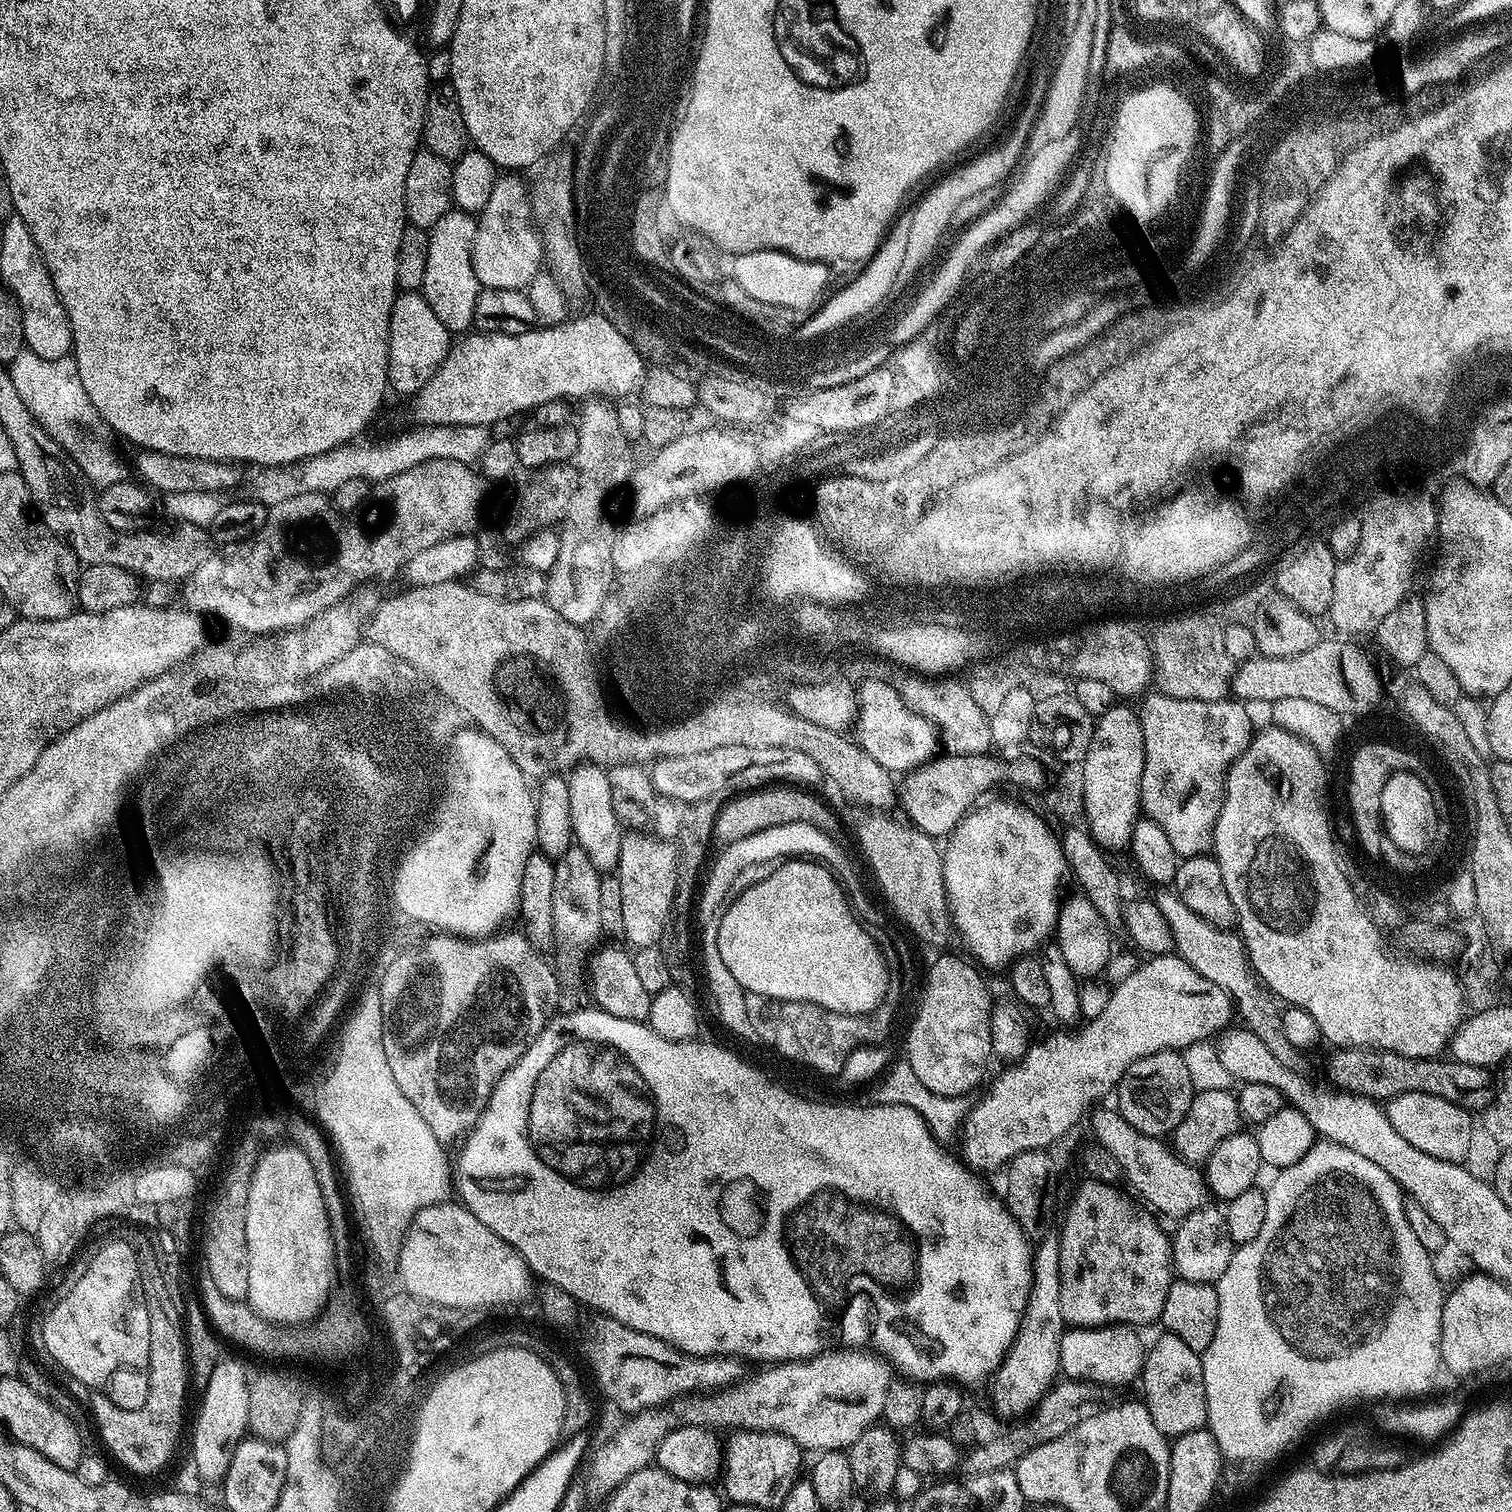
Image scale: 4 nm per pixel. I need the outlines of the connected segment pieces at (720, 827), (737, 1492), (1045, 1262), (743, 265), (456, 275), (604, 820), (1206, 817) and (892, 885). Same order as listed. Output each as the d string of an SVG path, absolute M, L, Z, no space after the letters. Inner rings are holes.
M765 786L737 796L740 796L737 800L729 799L716 816L712 839L716 844L720 843L720 846L742 842L742 838L750 838L750 834L787 824L814 826L814 830L822 830L822 834L839 837L839 818L812 793L812 790L805 790L800 786Z
M755 1428L732 1430L727 1436L728 1441L725 1439L722 1444L723 1495L733 1504L749 1504L761 1510L780 1508L791 1487L802 1476L800 1445L795 1444L789 1436Z
M1050 1230L1040 1237L1032 1254L1032 1285L1026 1302L1026 1310L1020 1319L1020 1325L1016 1331L1014 1342L1004 1355L1000 1367L991 1377L992 1404L1000 1416L1020 1416L1023 1412L1029 1412L1039 1405L1040 1401L1048 1395L1054 1381L1060 1372L1060 1343L1066 1331L1066 1325L1062 1318L1062 1246L1060 1245L1060 1233Z
M767 248L753 252L737 252L731 257L730 276L746 295L762 306L777 304L780 308L809 307L808 309L811 309L821 303L822 297L833 286L850 281L859 275L875 254L876 251L869 251L855 258L818 258L816 260L812 255L798 254L792 250ZM831 284L834 285L831 286Z
M453 210L442 214L442 218L438 218L438 222L427 229L428 253L422 295L450 334L464 334L473 327L474 306L482 291L472 265L476 221L477 217L471 212Z
M581 762L571 769L567 773L568 785L570 786L570 818L572 819L572 834L575 840L575 843L582 849L586 850L586 854L590 854L590 860L594 862L594 866L602 874L608 874L613 871L620 863L620 851L622 850L623 842L623 833L617 831L616 821L619 820L618 816L615 814L614 802L611 798L611 788L610 788L610 778L608 777L607 771L599 764L589 764L587 762Z
M1159 690L1153 693L1153 696L1145 695L1144 705L1138 708L1144 739L1140 806L1147 819L1158 822L1158 826L1166 830L1170 843L1180 857L1203 856L1212 848L1216 819L1224 804L1224 782L1228 767L1247 750L1248 743L1252 741L1252 716L1247 712L1249 709L1235 698L1202 702L1190 698L1170 698Z
M856 806L852 828L874 876L891 908L903 924L922 942L944 950L956 936L948 891L945 888L944 862L937 841L915 825L894 820L883 811Z

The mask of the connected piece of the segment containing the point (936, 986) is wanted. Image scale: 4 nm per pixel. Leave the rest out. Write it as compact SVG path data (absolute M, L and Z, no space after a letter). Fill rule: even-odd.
M948 954L937 955L940 957L928 968L928 985L919 997L924 1003L923 1011L920 1013L920 1019L912 1016L909 1023L906 1060L927 1090L932 1090L938 1095L967 1096L973 1091L971 1088L979 1086L980 1079L988 1068L988 1060L993 1059L990 1018L994 1000L988 997L988 988L980 977L981 969L975 963L967 964L956 956L944 955Z

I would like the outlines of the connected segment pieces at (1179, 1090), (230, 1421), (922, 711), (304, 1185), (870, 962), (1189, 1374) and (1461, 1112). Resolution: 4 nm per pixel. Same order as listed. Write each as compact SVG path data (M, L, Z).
M1176 1050L1150 1054L1134 1062L1134 1066L1126 1070L1126 1074L1120 1079L1114 1092L1120 1116L1126 1118L1126 1122L1130 1122L1134 1130L1157 1138L1172 1134L1186 1118L1193 1095L1190 1070L1186 1070L1184 1057Z
M221 1358L214 1366L214 1374L210 1374L210 1382L202 1389L201 1396L204 1397L200 1400L200 1413L196 1416L196 1429L192 1432L190 1458L197 1464L198 1472L204 1482L223 1481L230 1466L233 1448L245 1439L249 1431L249 1379L250 1372L247 1372L238 1361Z
M896 670L898 672L890 676L890 683L900 697L904 699L904 705L912 712L931 723L932 727L938 730L938 740L941 745L944 744L949 753L953 756L980 756L984 754L987 748L993 747L991 726L989 717L984 714L984 708L980 705L981 701L966 690L963 679L960 678L929 678L924 674L917 674L912 670Z
M302 1147L261 1151L245 1202L245 1246L249 1251L246 1297L261 1316L280 1318L291 1312L316 1314L333 1291L335 1252L322 1190Z
M792 858L784 862L772 880L758 882L729 911L724 919L722 934L740 934L738 920L746 920L746 930L752 930L746 932L746 944L762 944L762 952L768 956L768 996L773 999L801 1000L816 1003L838 1014L862 1016L889 999L888 971L878 940L867 932L869 929L858 919L841 881L830 880L825 872L820 871L819 862L808 858Z
M1160 1334L1147 1349L1142 1369L1144 1396L1142 1403L1148 1407L1154 1426L1162 1435L1175 1438L1190 1434L1208 1424L1208 1403L1204 1385L1204 1361L1201 1353L1190 1350L1177 1336Z
M1411 1092L1387 1101L1386 1111L1390 1126L1394 1126L1394 1130L1398 1130L1398 1134L1410 1142L1410 1146L1422 1150L1422 1154L1430 1154L1430 1158L1442 1158L1455 1164L1465 1163L1474 1123L1464 1106L1446 1102L1446 1098L1434 1098L1434 1094Z

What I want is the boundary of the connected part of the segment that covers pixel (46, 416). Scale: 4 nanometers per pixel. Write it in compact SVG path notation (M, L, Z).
M29 352L22 353L17 360L11 363L10 376L13 379L14 387L22 396L23 402L29 407L30 412L44 428L45 432L52 435L53 441L65 453L68 453L72 446L87 446L89 441L86 436L76 429L72 421L72 415L76 408L92 408L90 398L82 386L82 378L78 378L78 366L75 357L67 357L65 362L42 360Z

